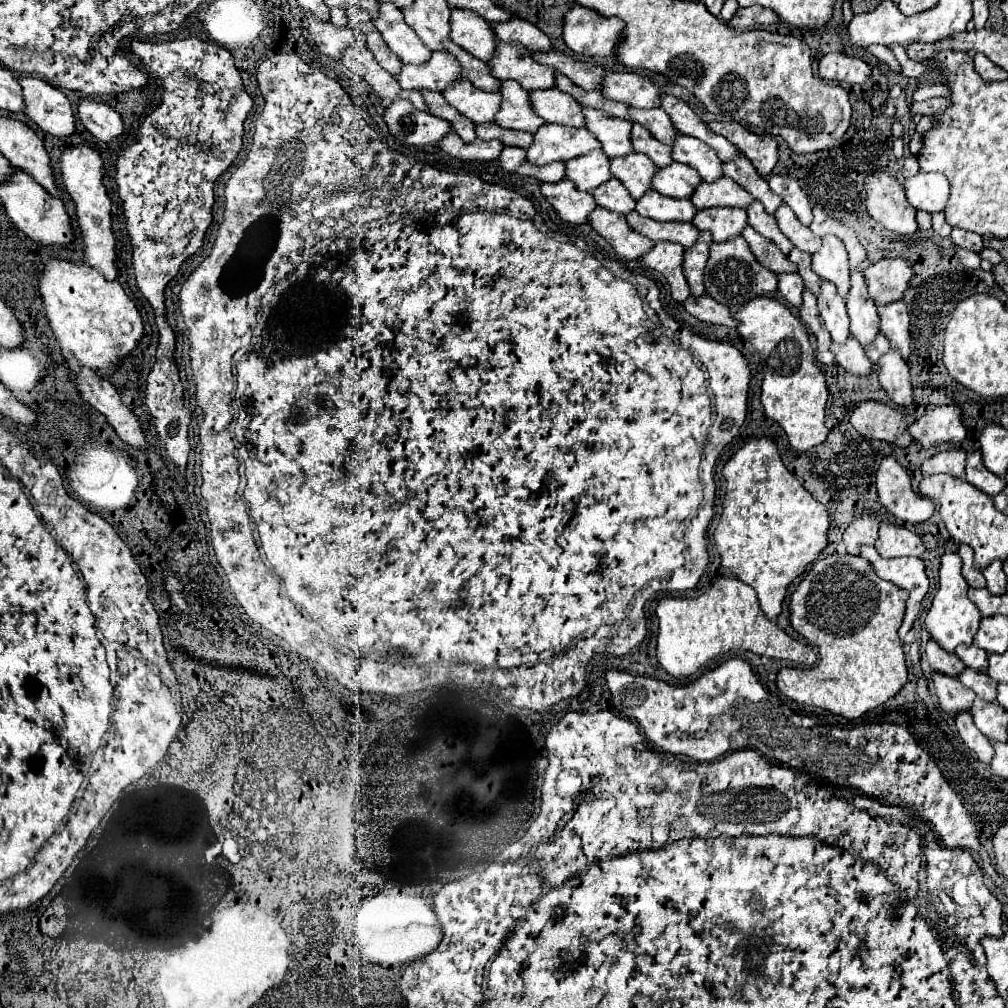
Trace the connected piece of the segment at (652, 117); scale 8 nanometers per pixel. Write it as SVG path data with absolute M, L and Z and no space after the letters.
M658 107L658 109L648 109L648 111L640 111L640 109L630 109L630 115L636 123L644 125L646 129L650 129L650 133L666 145L672 145L672 139L676 139L678 131L672 127L672 121L668 119L668 113Z

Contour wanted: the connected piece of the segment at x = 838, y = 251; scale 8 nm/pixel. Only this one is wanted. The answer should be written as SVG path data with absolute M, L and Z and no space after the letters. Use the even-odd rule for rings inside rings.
M834 235L822 237L822 249L812 255L812 269L824 279L836 285L838 295L848 295L850 291L850 269L848 253L844 243Z

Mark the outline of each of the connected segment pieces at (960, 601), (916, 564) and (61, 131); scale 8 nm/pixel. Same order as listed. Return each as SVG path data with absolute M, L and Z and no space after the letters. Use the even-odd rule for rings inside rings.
M946 553L942 555L942 567L940 567L940 587L938 593L932 601L932 607L926 615L926 629L930 633L930 637L948 653L954 653L954 649L958 645L972 645L972 639L978 631L978 623L980 623L980 611L976 609L976 605L968 599L968 583L964 581L962 573L962 561L958 553Z
M864 547L864 551L860 555L872 563L872 567L880 579L908 589L908 593L910 593L908 609L906 609L902 627L898 631L900 639L904 639L904 635L916 621L922 597L928 591L928 575L926 575L926 567L924 567L922 559L918 559L918 557L884 559L884 557L880 557L880 553L874 547Z
M18 77L24 95L24 113L46 133L68 137L74 133L74 111L68 97L36 77Z

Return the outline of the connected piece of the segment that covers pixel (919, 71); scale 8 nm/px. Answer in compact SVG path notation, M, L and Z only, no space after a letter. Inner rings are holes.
M890 45L889 49L894 53L900 63L902 74L908 78L917 79L931 70L927 63L911 60L905 53L905 48L900 45Z

